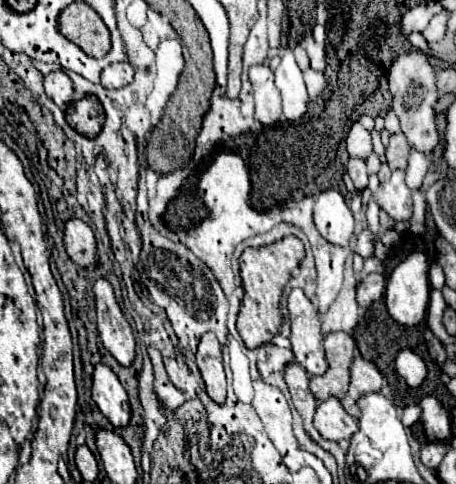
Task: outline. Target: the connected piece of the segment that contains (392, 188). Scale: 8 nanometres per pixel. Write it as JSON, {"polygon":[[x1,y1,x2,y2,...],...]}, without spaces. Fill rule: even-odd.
{"polygon":[[395,169,391,179,381,183,373,195,365,188,360,196,364,205,372,198,375,199,375,203,397,221,411,219,411,213,413,213,411,189,405,185,405,171,401,171,401,169]]}

